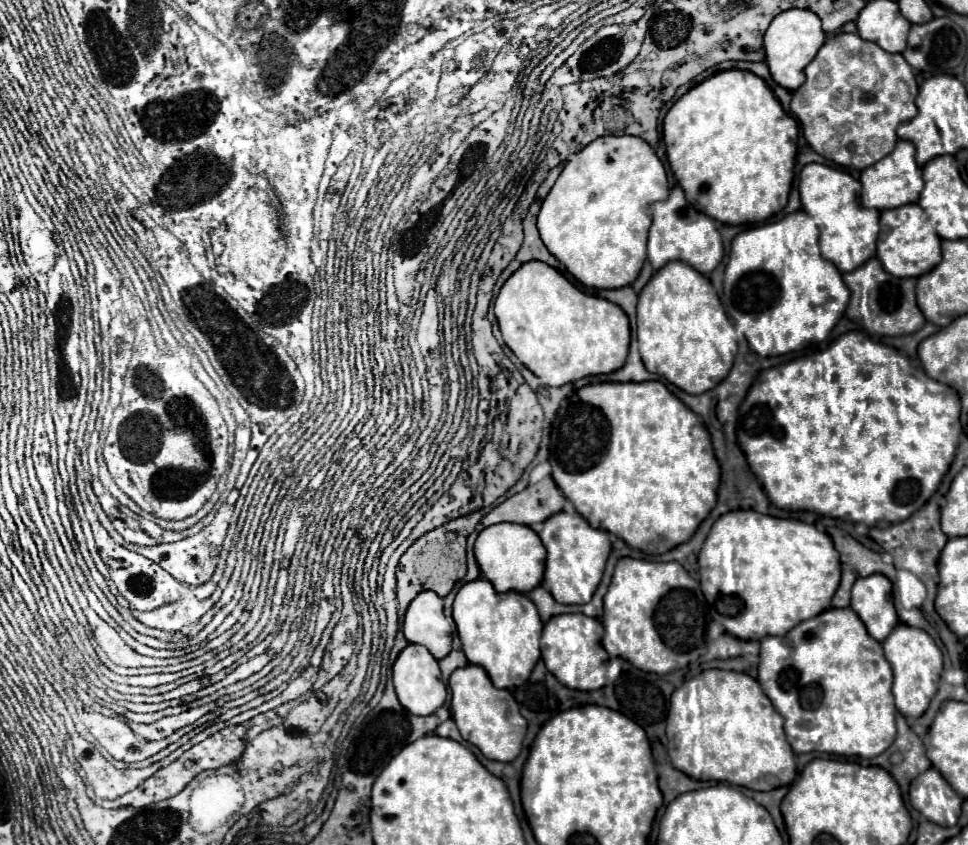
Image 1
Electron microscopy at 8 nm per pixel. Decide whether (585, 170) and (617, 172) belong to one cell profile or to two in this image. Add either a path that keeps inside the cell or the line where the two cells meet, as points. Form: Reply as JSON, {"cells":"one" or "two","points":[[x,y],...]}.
{"cells":"one","points":[[601,171]]}

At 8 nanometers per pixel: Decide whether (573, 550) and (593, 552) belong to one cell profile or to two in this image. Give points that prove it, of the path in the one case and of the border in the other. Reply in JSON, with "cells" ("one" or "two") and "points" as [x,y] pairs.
{"cells":"one","points":[[583,550]]}

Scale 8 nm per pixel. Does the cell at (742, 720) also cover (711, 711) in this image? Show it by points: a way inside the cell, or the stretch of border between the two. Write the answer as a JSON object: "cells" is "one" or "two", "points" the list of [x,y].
{"cells":"one","points":[[726,717]]}

